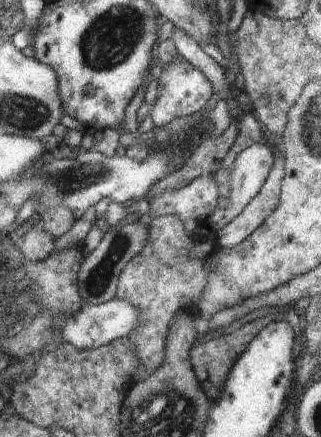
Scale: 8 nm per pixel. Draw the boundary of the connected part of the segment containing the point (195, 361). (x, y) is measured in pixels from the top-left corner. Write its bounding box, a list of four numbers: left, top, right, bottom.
[190,316,274,401]

